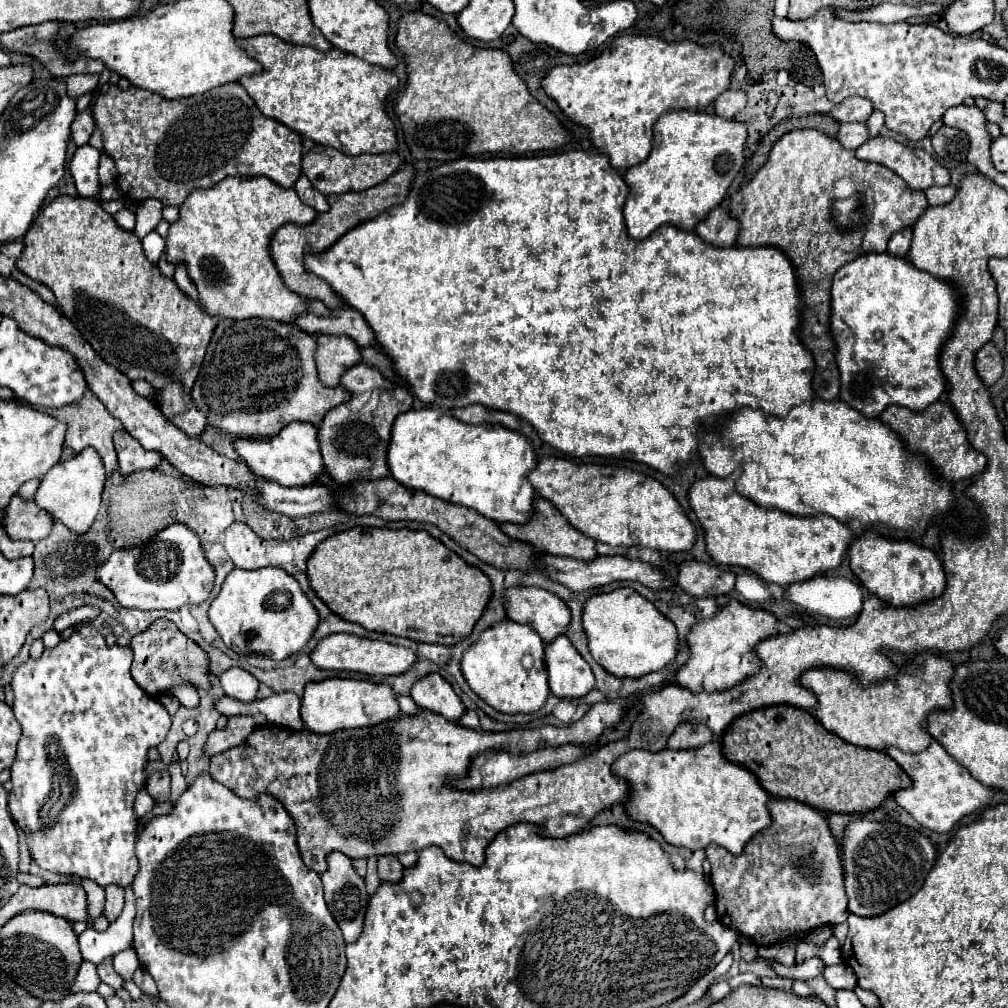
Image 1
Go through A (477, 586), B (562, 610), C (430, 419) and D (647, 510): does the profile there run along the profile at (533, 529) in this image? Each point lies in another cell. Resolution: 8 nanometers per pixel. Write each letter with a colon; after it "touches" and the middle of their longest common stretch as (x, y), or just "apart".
A: apart
B: apart
C: touches (528, 521)
D: touches (566, 518)

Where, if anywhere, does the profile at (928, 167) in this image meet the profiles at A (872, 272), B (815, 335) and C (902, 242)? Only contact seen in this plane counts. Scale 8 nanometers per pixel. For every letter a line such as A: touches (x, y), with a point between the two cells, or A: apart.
A: apart
B: touches (890, 170)
C: apart

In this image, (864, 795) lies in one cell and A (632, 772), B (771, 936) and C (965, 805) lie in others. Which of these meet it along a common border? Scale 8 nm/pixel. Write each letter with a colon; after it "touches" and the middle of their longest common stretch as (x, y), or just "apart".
A: touches (744, 767)
B: touches (802, 802)
C: touches (904, 772)

